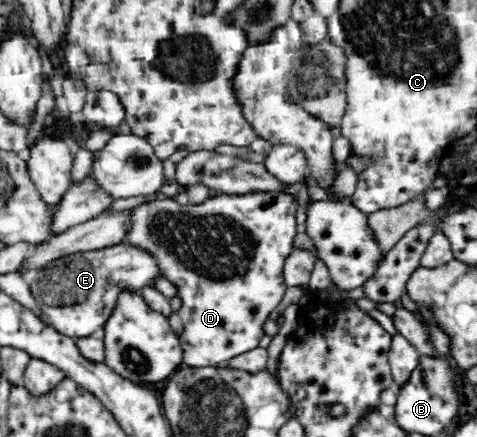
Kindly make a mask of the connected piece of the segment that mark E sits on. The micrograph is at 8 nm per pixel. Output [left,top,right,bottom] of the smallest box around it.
[29,242,163,339]

